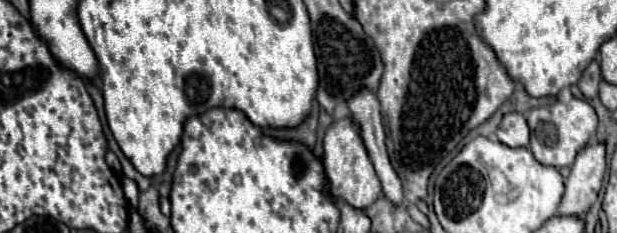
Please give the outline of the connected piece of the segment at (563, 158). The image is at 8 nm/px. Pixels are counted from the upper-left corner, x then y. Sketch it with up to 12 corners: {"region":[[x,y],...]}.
{"region":[[583,99],[527,111],[529,149],[569,167],[595,139],[597,115]]}

